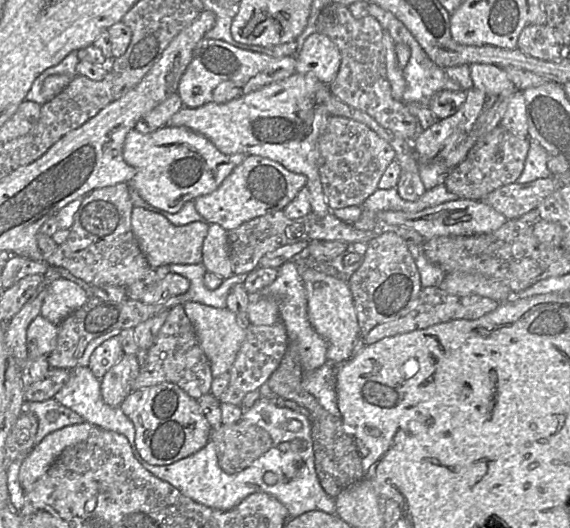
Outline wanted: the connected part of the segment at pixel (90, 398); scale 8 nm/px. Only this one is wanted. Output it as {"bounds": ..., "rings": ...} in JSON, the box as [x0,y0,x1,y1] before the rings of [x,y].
{"bounds":[54,330,135,444],"rings":[[[112,330],[104,335],[93,339],[86,347],[83,356],[79,359],[76,366],[70,373],[66,384],[54,395],[54,399],[63,406],[70,408],[79,414],[84,421],[94,427],[117,432],[128,438],[131,444],[135,437],[135,428],[132,421],[123,413],[119,406],[110,406],[104,402],[101,396],[100,379],[95,377],[91,370],[87,367],[93,351],[106,340],[118,336],[123,330]]]}

